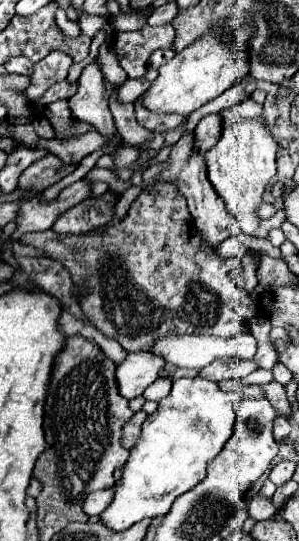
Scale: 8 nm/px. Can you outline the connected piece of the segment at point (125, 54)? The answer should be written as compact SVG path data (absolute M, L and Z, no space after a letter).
M145 25L139 31L119 31L115 33L115 53L119 65L127 71L129 77L139 79L149 69L149 57L157 49L167 49L173 45L175 29L171 25L151 27Z

